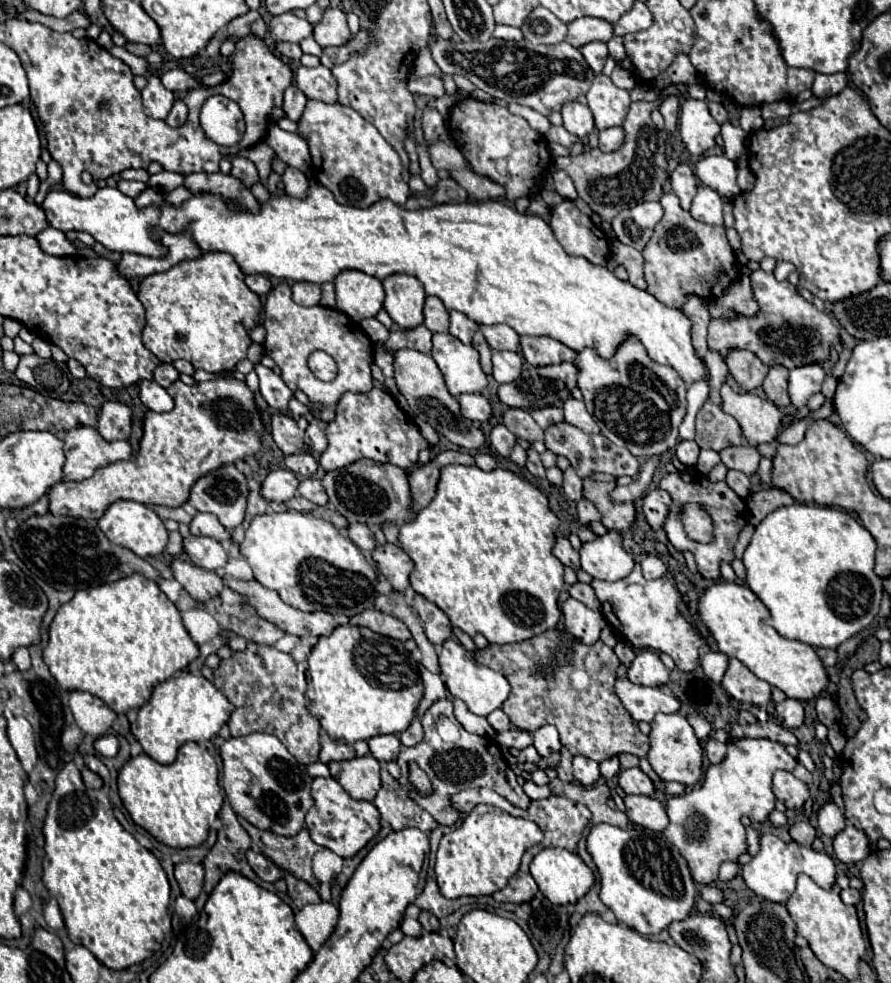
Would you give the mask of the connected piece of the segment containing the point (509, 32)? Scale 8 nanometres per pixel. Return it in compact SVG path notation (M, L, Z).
M497 25L493 31L493 37L505 39L505 41L521 41L521 29L519 27L509 27L509 25Z

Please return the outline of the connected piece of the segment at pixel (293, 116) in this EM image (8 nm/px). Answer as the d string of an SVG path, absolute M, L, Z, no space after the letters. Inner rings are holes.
M295 85L287 87L285 91L285 101L283 101L283 111L291 121L299 121L299 117L303 115L307 97L303 97L303 93L299 93L299 89L295 89Z

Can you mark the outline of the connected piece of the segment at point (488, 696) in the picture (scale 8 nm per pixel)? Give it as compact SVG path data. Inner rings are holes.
M447 639L443 643L441 653L439 653L439 667L441 667L441 673L445 675L445 685L447 685L449 693L453 697L459 697L461 701L465 701L467 709L475 715L487 717L491 711L501 707L503 701L509 697L511 687L509 687L507 679L501 673L477 663L477 659L455 639Z

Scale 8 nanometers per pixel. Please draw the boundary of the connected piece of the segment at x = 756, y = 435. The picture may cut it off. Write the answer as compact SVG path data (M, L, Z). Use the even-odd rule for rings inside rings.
M727 383L721 387L723 411L737 419L749 445L773 441L783 419L783 413L765 397L755 393L737 393Z

